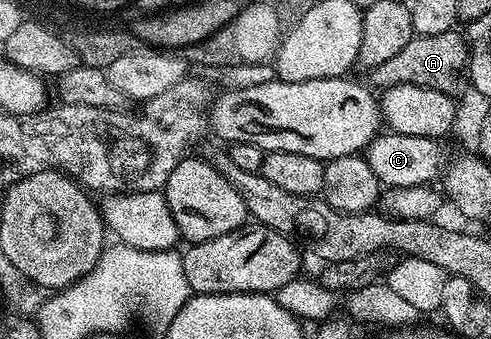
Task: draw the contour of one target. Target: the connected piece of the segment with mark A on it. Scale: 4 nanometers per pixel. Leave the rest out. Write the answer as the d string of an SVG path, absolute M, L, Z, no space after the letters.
M452 30L445 34L432 36L414 35L407 46L402 47L393 58L370 69L370 83L376 89L392 88L402 84L425 86L433 90L441 90L448 94L455 94L462 84L465 84L467 75L467 42L458 31Z

